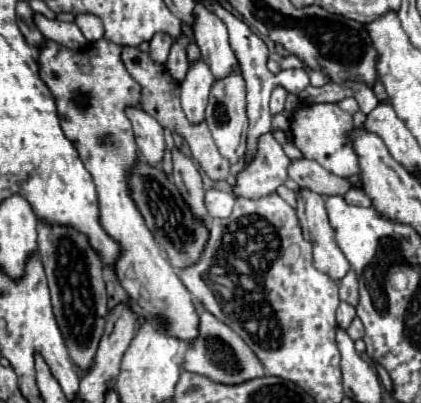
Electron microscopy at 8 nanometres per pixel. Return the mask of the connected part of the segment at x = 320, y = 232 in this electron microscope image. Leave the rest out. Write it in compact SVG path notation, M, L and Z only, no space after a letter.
M302 188L298 194L296 212L302 232L306 234L306 240L312 244L314 268L328 274L334 282L342 280L350 270L350 262L346 260L346 256L334 240L334 230L328 222L324 198Z

